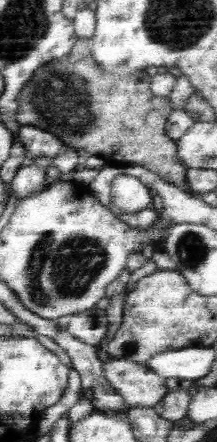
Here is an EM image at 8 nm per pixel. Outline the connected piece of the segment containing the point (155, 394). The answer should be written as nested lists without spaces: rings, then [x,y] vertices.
[[[110,355],[105,362],[101,363],[101,368],[105,380],[125,399],[129,408],[154,407],[169,391],[166,379],[153,374],[144,364]]]

